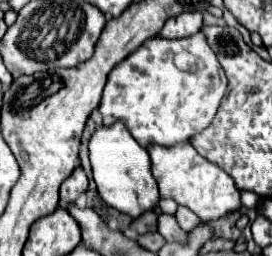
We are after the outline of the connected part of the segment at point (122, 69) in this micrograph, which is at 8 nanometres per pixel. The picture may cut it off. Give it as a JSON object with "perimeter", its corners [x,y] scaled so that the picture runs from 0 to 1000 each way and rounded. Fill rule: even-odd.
{"perimeter":[[[713,129],[676,152],[603,152],[588,137],[551,145],[529,160],[515,191],[478,207],[456,238],[441,238],[404,285],[382,340],[368,441],[382,465],[382,488],[404,488],[412,473],[441,465],[463,480],[478,527],[522,566],[581,559],[581,566],[640,566],[640,559],[684,559],[706,527],[728,520],[728,504],[765,496],[779,473],[816,379],[831,363],[831,293],[816,254],[801,246],[787,199],[765,184],[757,145],[743,129]]]}

